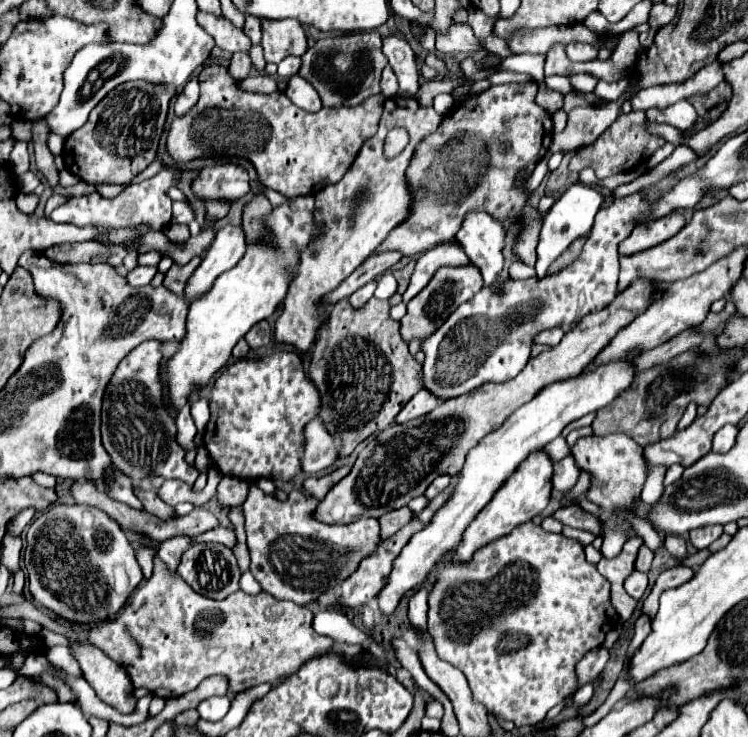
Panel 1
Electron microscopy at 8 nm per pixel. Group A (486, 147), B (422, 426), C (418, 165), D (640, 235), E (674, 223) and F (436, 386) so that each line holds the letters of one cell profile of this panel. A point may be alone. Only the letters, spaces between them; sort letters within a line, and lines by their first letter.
A C
B
D E
F

